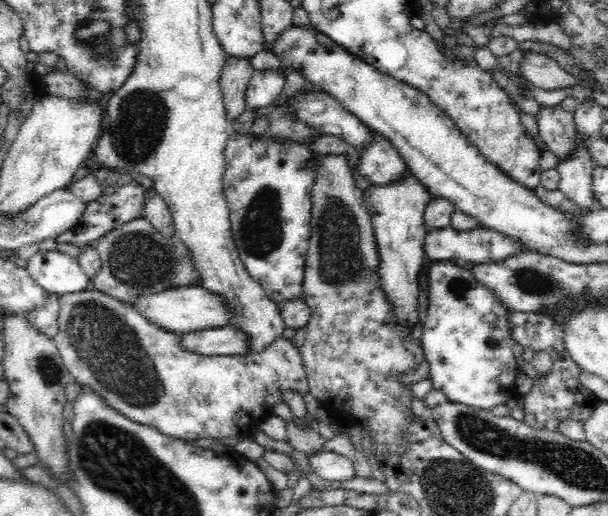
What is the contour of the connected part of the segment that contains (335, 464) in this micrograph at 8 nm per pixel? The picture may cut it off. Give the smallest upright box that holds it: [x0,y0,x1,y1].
[309,452,355,481]

